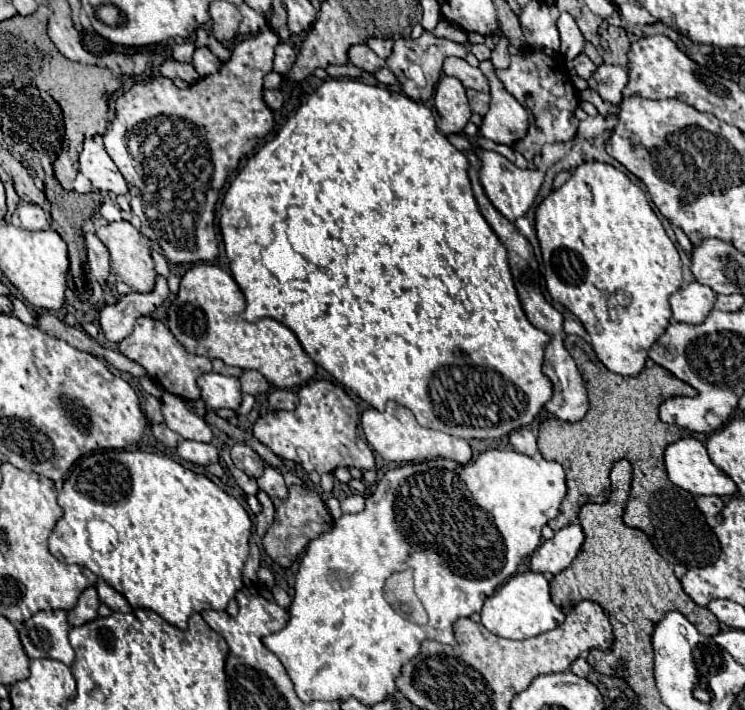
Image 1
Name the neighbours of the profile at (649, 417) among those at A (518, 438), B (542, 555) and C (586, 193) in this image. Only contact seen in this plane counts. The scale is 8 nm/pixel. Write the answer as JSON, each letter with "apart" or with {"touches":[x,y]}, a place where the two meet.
{"A":{"touches":[537,443]},"B":{"touches":[566,526]},"C":{"touches":[611,370]}}

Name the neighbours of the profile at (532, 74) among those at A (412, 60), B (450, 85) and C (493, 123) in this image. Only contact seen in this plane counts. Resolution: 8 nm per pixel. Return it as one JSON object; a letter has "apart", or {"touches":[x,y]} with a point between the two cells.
{"A":"apart","B":"apart","C":{"touches":[515,100]}}

